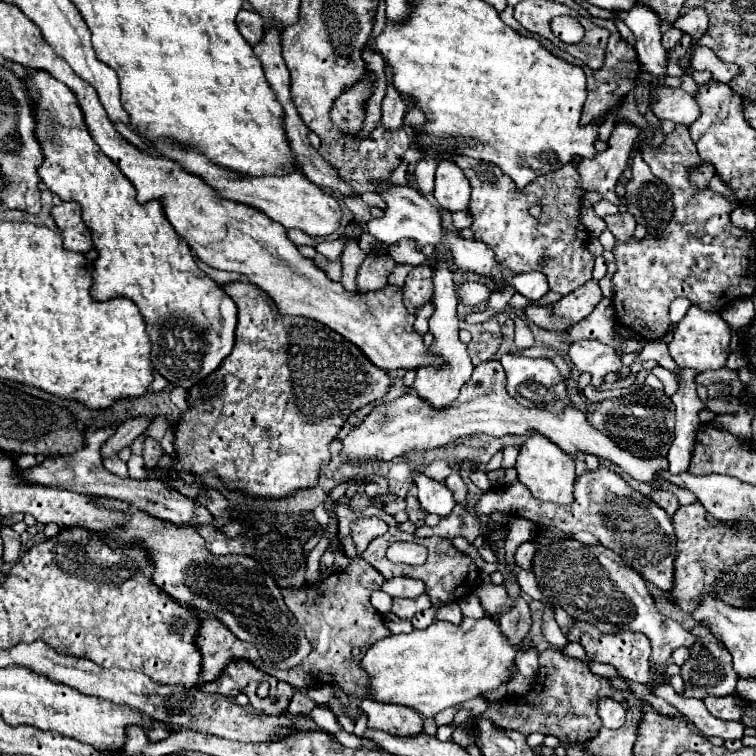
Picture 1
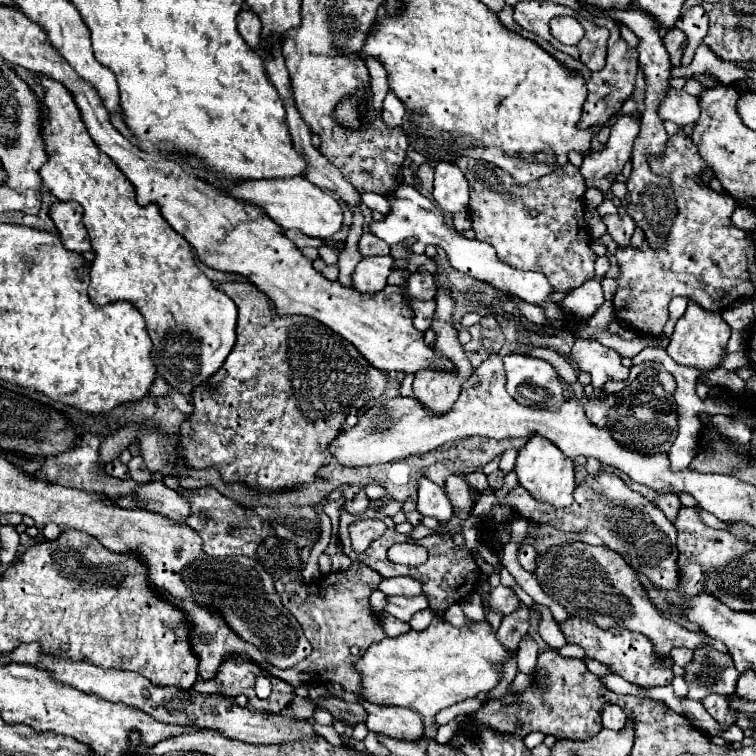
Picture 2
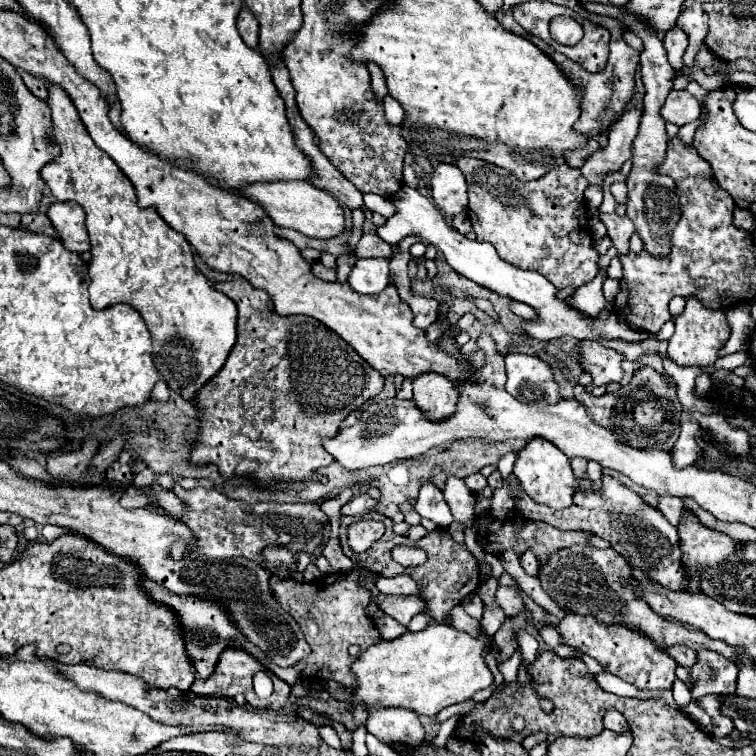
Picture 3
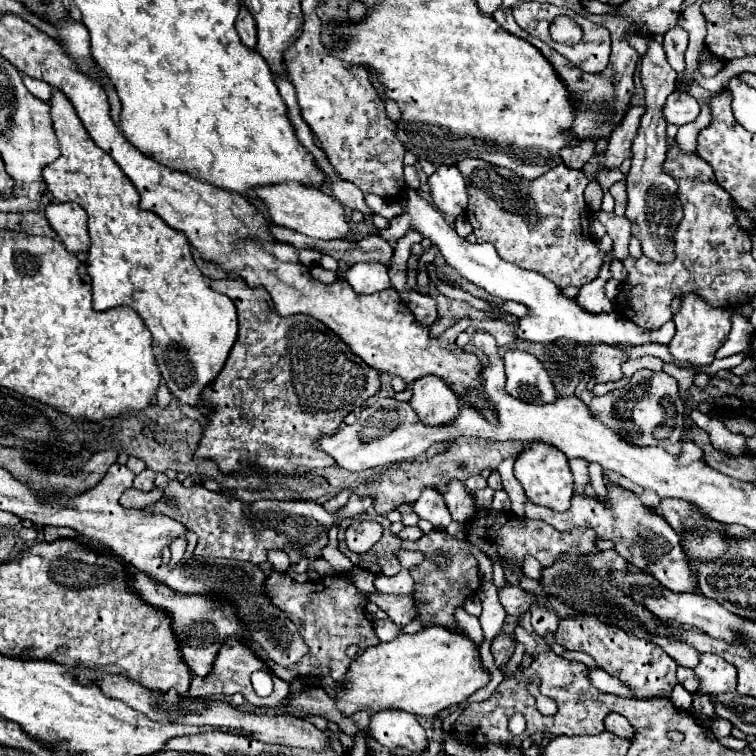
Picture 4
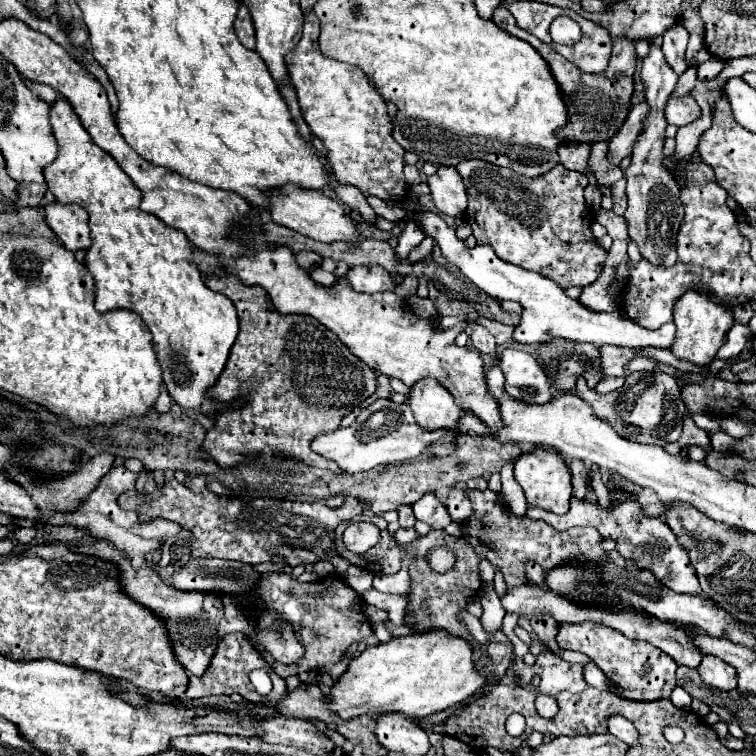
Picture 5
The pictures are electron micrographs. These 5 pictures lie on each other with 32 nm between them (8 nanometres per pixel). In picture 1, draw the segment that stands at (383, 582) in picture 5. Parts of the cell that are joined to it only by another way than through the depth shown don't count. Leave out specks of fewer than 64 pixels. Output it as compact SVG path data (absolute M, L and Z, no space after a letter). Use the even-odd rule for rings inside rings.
M390 578L382 584L382 588L390 596L402 596L402 598L416 598L424 594L424 582L414 578Z

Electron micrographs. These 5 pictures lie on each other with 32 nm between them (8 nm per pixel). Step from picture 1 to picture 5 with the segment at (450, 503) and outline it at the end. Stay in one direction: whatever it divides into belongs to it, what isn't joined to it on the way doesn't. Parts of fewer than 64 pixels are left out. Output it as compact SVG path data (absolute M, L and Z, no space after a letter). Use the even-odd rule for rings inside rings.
M434 494L422 496L422 498L412 506L412 510L414 510L416 520L426 522L426 524L430 524L430 526L436 528L436 530L446 528L446 526L452 522L446 506L444 506Z

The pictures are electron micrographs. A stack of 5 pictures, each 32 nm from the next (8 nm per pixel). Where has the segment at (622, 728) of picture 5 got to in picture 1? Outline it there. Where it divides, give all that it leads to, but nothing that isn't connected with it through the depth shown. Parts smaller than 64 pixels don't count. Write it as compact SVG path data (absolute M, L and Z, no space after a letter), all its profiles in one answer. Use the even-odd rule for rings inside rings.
M600 700L598 712L600 712L600 718L602 718L602 722L604 722L604 728L616 730L616 728L620 728L620 726L624 724L624 720L626 720L626 710L624 710L620 704L616 704L614 700Z

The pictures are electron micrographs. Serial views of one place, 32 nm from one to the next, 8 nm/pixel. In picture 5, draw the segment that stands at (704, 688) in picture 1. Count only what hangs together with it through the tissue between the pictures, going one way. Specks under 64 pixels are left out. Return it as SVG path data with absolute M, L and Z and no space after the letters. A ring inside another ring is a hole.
M704 656L702 664L698 666L698 672L700 672L704 684L708 684L712 688L734 690L738 686L736 670L716 656Z

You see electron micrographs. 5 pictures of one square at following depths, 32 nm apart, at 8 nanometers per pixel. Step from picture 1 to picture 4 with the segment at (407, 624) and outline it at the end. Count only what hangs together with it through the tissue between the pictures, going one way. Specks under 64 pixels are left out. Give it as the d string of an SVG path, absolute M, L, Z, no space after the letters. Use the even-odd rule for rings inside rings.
M390 618L376 621L374 628L380 642L389 642L402 634L401 627L394 624Z

